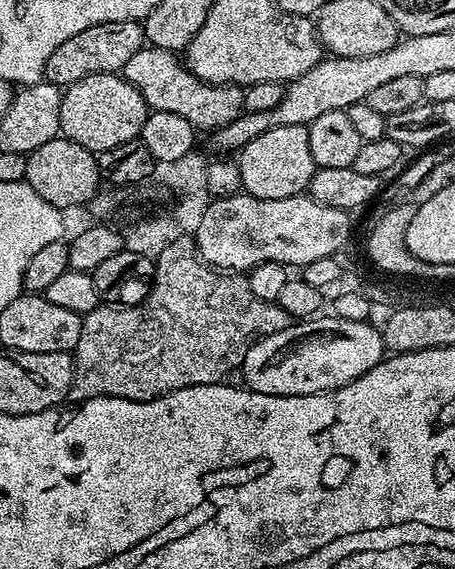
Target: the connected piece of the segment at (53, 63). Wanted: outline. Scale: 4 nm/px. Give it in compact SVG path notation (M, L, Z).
M109 22L84 28L84 32L76 32L72 40L64 40L64 44L60 44L60 48L56 48L52 56L48 56L45 81L56 87L65 88L76 80L93 74L118 74L143 45L144 35L138 22Z

